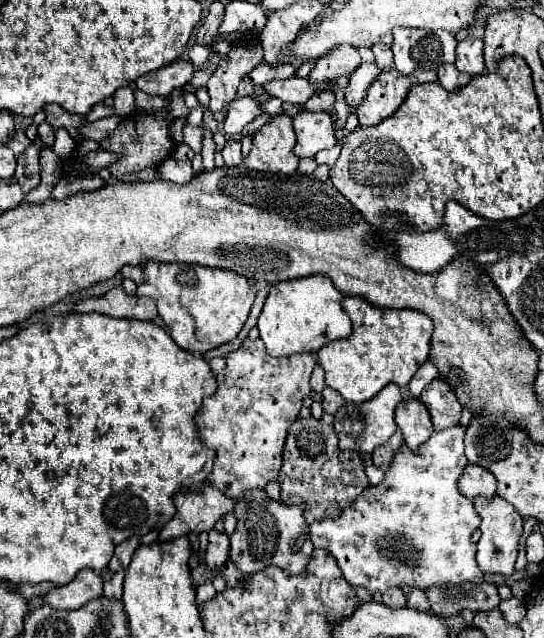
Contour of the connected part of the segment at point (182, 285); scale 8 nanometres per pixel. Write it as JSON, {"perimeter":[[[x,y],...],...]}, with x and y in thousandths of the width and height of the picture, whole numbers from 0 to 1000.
{"perimeter":[[[274,408],[267,414],[270,439],[252,448],[256,464],[285,470],[292,495],[311,511],[314,530],[355,555],[377,555],[425,536],[447,514],[472,458],[458,439],[428,423],[381,420],[366,414],[303,414]]]}

